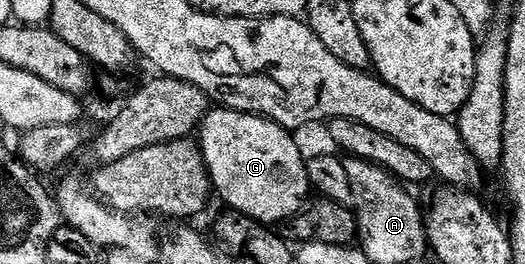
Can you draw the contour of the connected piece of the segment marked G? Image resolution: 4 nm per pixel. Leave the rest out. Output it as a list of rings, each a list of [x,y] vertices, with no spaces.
[[[209,110],[200,122],[198,142],[218,199],[220,195],[231,210],[265,225],[283,224],[297,215],[309,198],[310,184],[306,155],[300,152],[292,135],[289,128],[280,127],[262,115]]]

